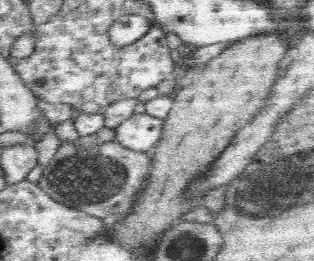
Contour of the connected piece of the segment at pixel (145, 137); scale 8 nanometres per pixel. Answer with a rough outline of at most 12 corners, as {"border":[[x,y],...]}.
{"border":[[133,114],[115,129],[115,141],[146,152],[161,140],[165,119]]}

